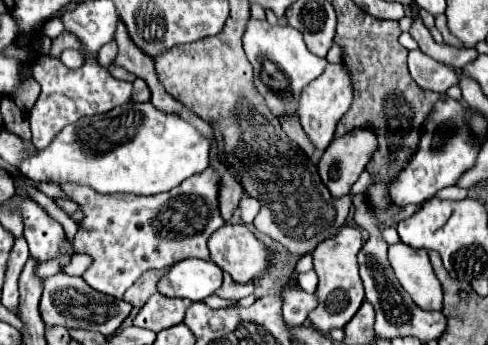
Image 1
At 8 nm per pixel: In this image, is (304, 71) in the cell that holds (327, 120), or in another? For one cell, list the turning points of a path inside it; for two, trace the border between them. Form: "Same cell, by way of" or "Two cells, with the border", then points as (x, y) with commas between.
Two cells, with the border (298, 116), (298, 105), (303, 90), (306, 88), (306, 85), (309, 85), (323, 74), (328, 63)

